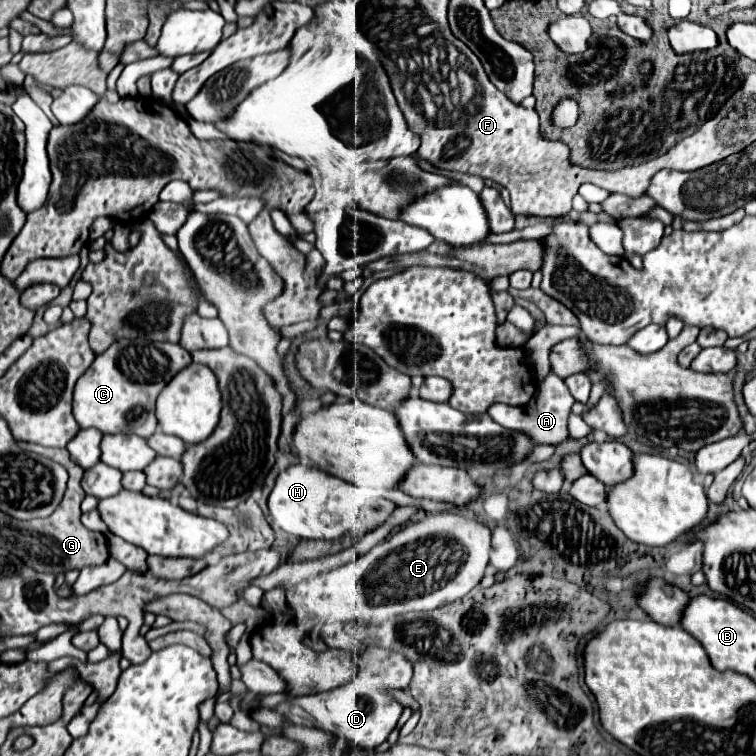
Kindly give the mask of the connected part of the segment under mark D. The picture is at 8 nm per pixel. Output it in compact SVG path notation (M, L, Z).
M365 646L361 654L353 652L353 658L359 666L359 672L345 686L311 696L297 696L281 702L273 710L281 710L281 714L285 714L295 726L317 726L319 730L325 730L337 738L343 736L359 748L371 750L379 746L387 740L403 712L403 706L393 698L393 692L409 688L413 664L401 652L379 646Z

